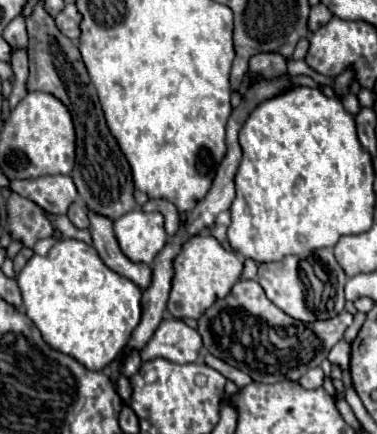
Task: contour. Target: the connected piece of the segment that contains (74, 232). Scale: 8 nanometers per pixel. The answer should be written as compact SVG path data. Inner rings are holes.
M45 213L45 216L50 220L53 226L58 229L64 238L79 239L87 244L92 243L92 239L88 229L79 230L73 226L67 215L51 215Z

